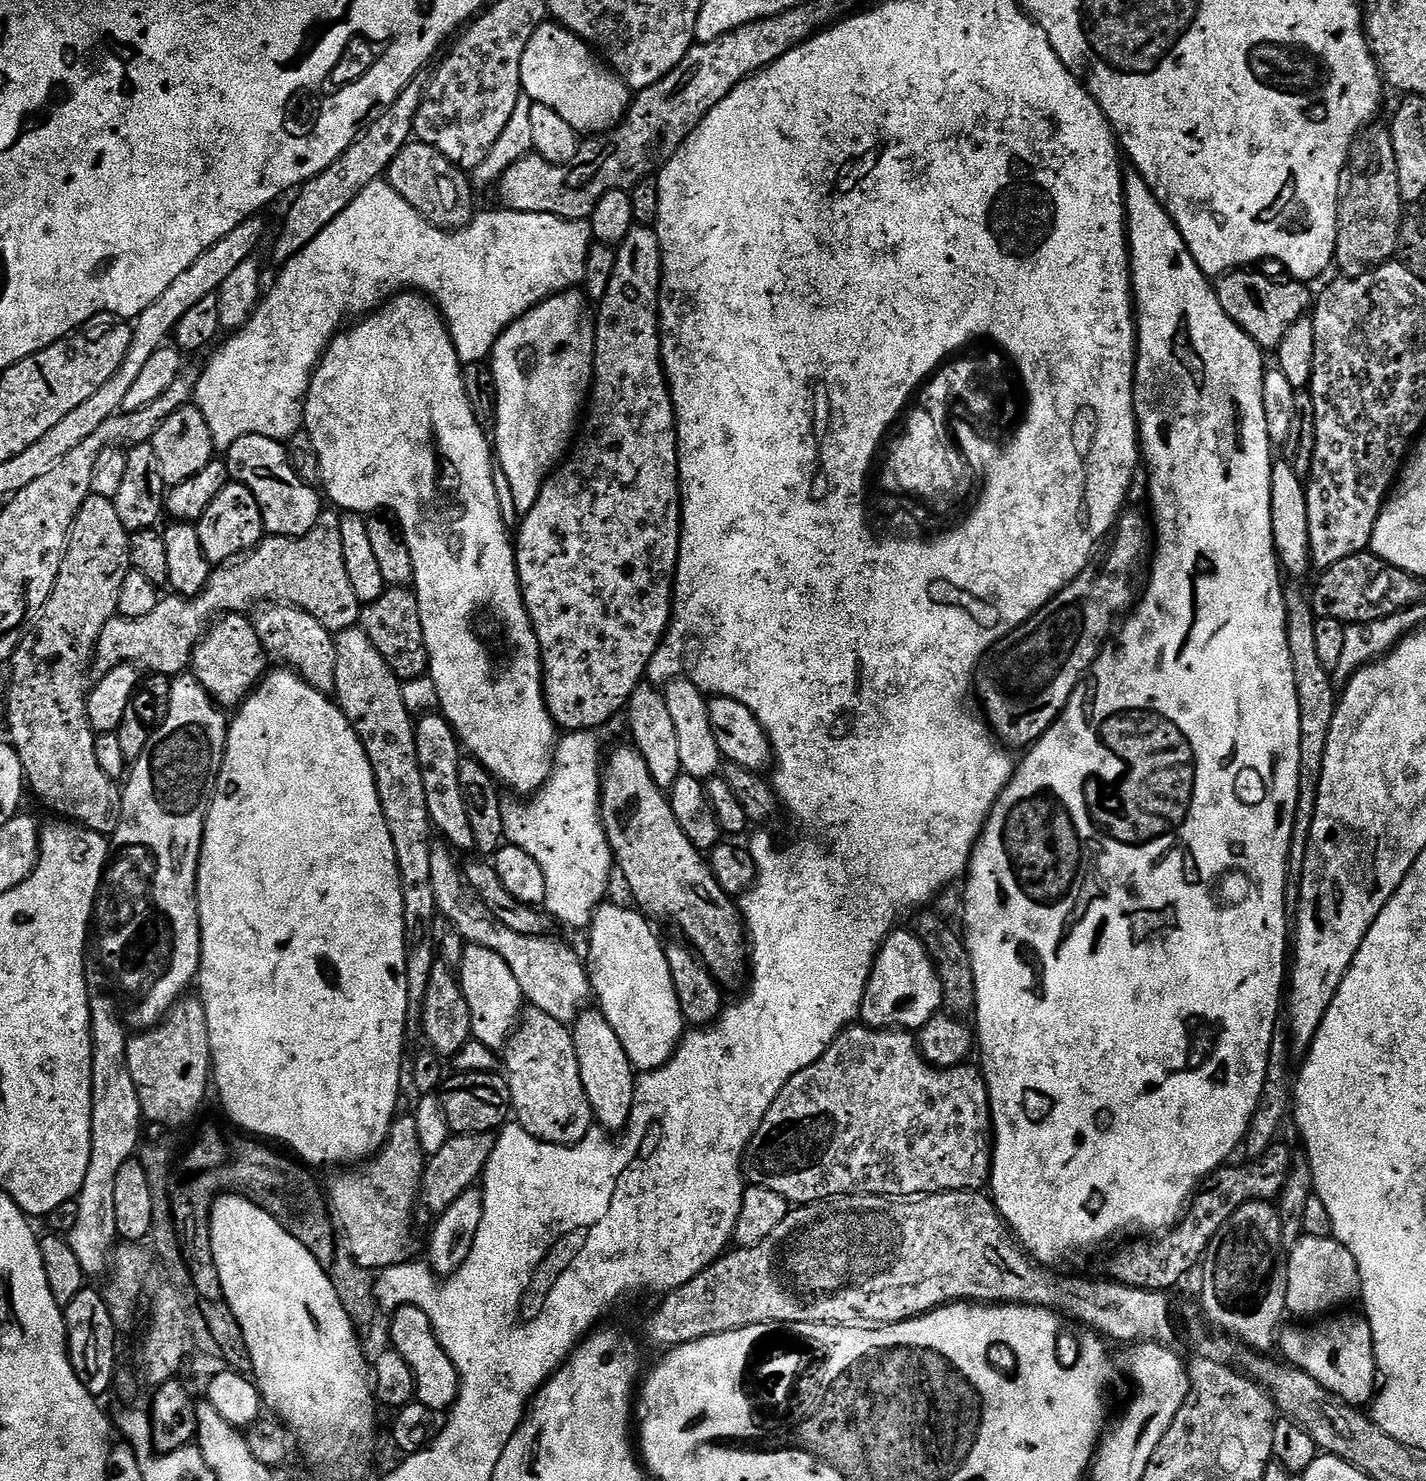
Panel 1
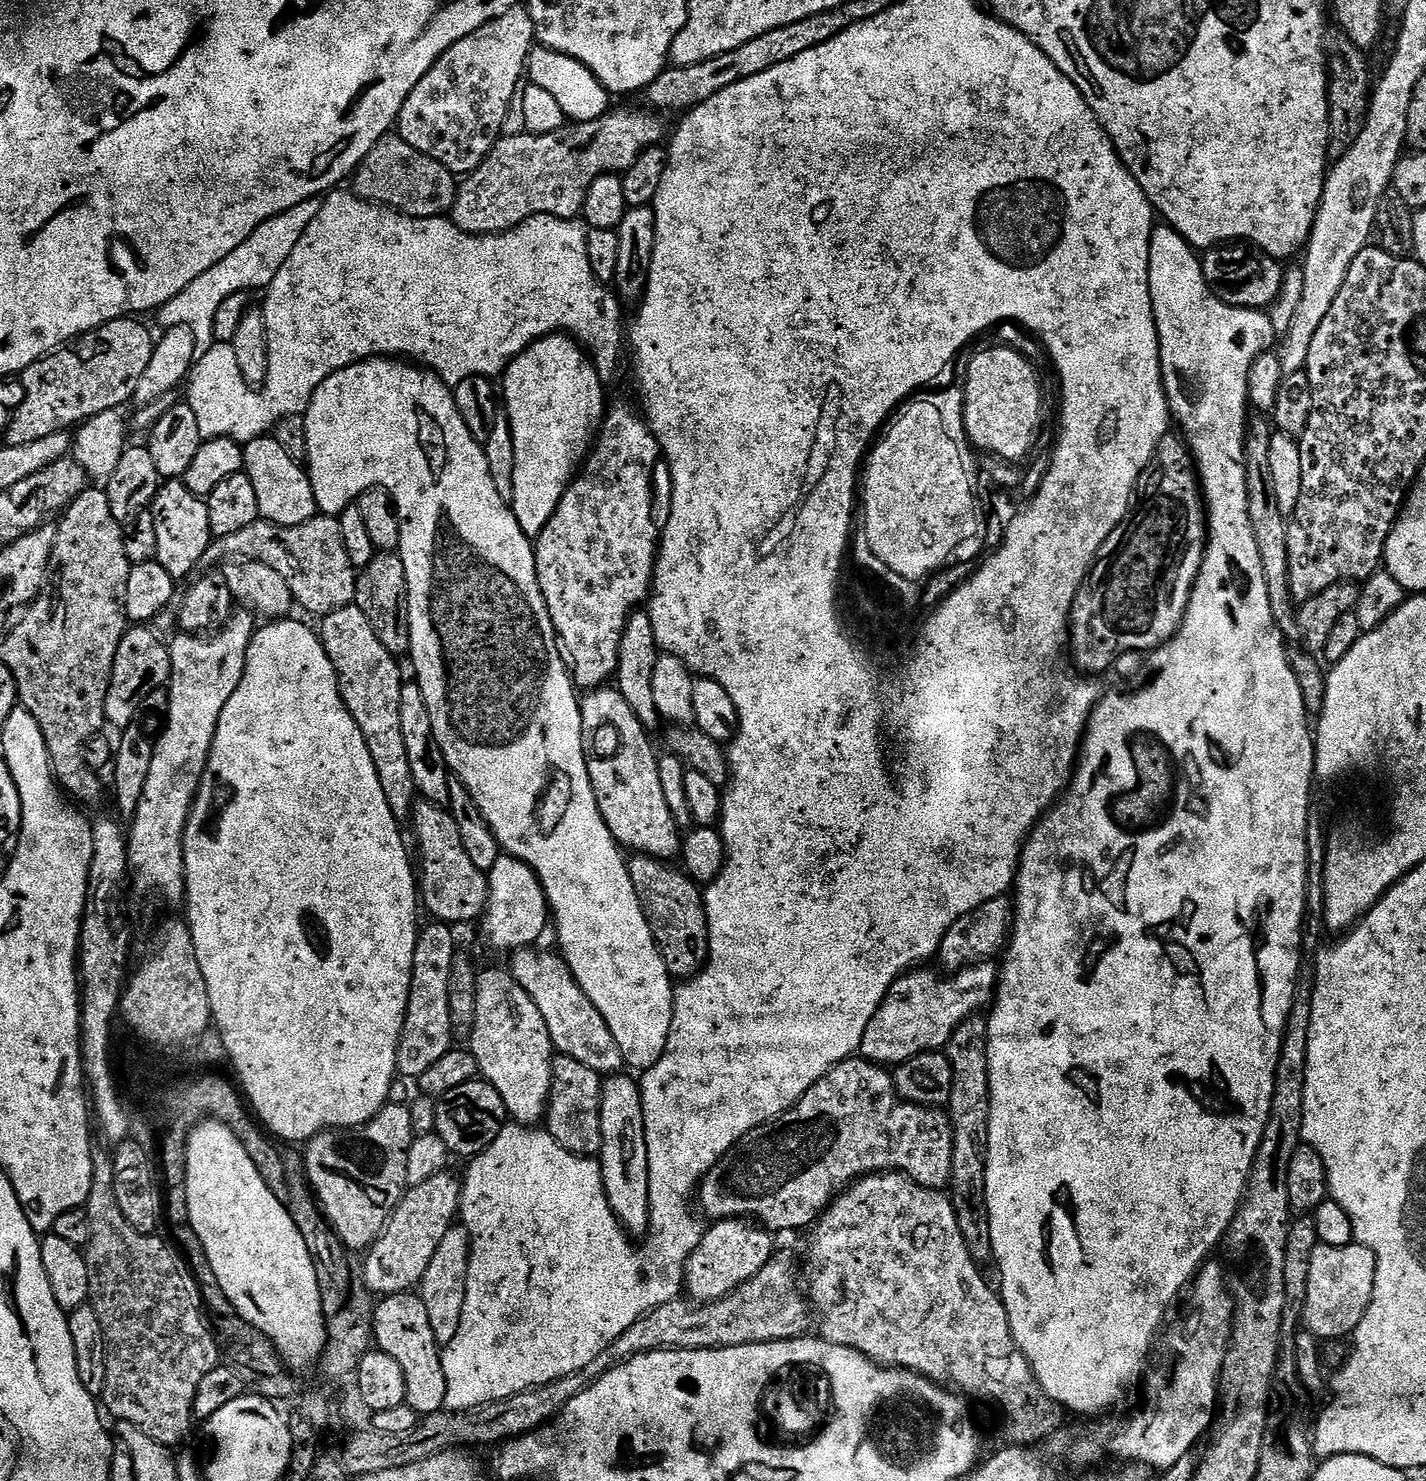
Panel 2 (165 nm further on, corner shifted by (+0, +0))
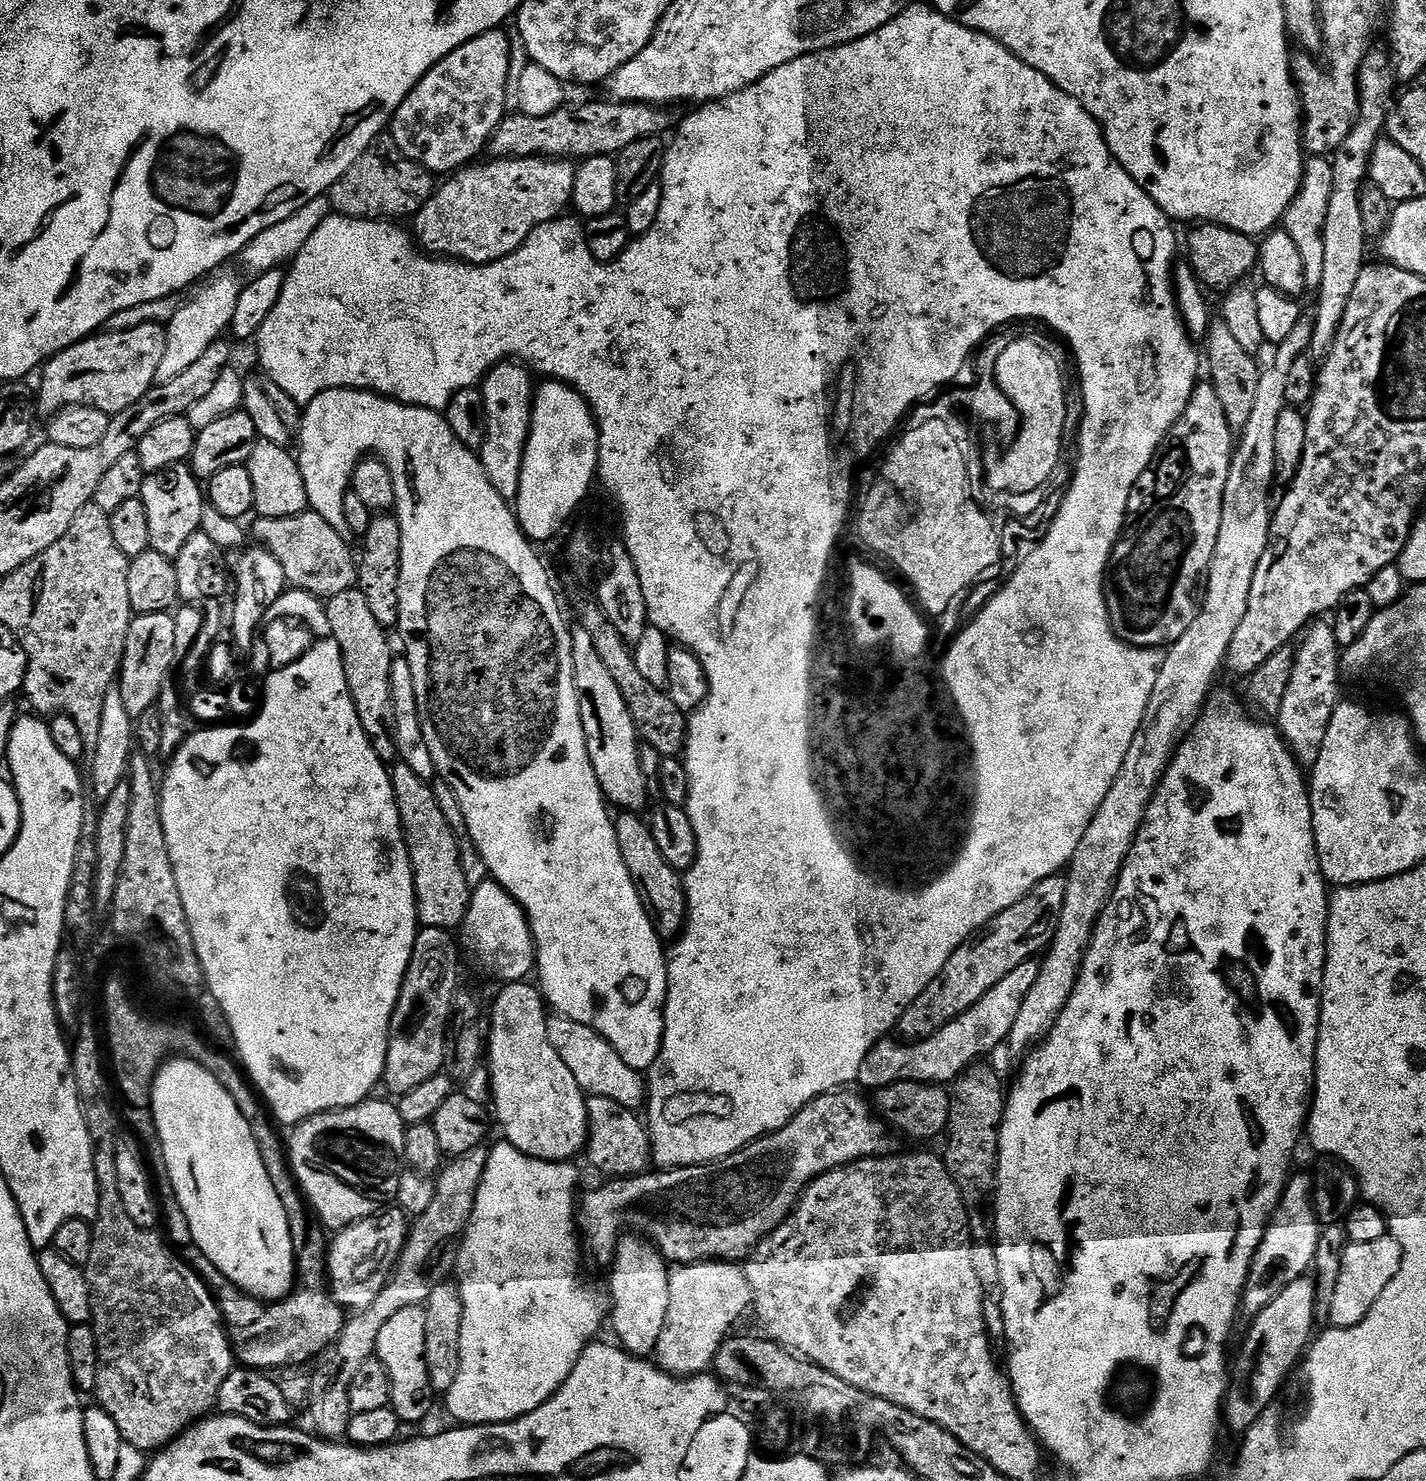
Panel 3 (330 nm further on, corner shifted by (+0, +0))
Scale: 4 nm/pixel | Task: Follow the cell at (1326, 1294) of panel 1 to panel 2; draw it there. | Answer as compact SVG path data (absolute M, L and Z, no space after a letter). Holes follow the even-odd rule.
M1358 1243L1346 1246L1320 1244L1310 1257L1310 1282L1306 1282L1306 1302L1302 1324L1321 1342L1351 1337L1362 1322L1374 1294L1376 1255Z

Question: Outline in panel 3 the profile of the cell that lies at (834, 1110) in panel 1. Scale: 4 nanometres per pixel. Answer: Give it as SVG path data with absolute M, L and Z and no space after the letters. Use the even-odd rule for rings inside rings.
M837 1090L835 1092L827 1092L825 1096L820 1096L816 1100L811 1100L808 1105L795 1116L786 1126L782 1126L777 1132L769 1132L767 1136L760 1136L752 1144L747 1144L742 1150L738 1150L734 1154L730 1154L726 1158L716 1160L712 1164L692 1164L689 1168L669 1168L667 1170L657 1171L657 1176L653 1174L641 1174L638 1176L630 1176L627 1178L612 1178L607 1181L605 1188L596 1188L593 1192L583 1193L582 1199L578 1204L578 1232L582 1237L582 1248L585 1253L588 1252L604 1266L611 1265L612 1257L616 1254L616 1247L620 1241L622 1230L635 1230L639 1235L648 1238L651 1243L655 1244L656 1249L660 1251L660 1255L673 1265L681 1264L697 1264L700 1260L723 1260L725 1262L744 1262L752 1255L759 1244L761 1244L777 1226L782 1223L787 1216L792 1213L796 1203L800 1200L801 1194L808 1189L808 1185L816 1180L822 1174L826 1174L835 1168L845 1168L847 1164L854 1164L858 1160L871 1160L878 1156L887 1156L897 1151L893 1133L887 1124L880 1119L879 1115L874 1111L873 1105L868 1104L859 1096L856 1090Z

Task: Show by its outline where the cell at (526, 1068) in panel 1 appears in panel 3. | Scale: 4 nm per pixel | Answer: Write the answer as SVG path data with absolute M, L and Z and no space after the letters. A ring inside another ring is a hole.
M588 1096L588 1142L586 1157L604 1175L604 1178L627 1178L638 1176L649 1171L648 1164L652 1160L652 1140L643 1119L636 1117L637 1113L631 1108L614 1102L611 1098Z

